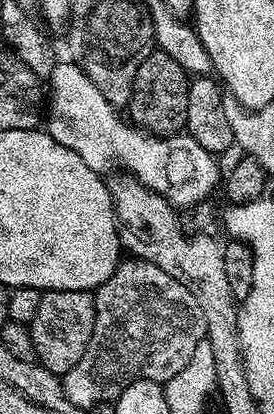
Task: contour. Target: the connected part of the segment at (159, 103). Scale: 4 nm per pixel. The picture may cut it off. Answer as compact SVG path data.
M160 50L150 52L147 58L141 60L139 70L135 70L131 98L127 105L128 119L136 127L140 128L141 131L150 132L152 136L178 135L185 128L185 119L187 118L187 90L189 89L190 79L190 73L185 72L183 66L179 66L179 62L175 62L175 58L171 58L166 52Z

